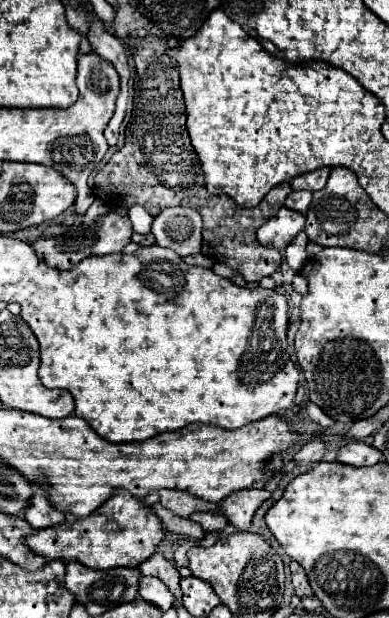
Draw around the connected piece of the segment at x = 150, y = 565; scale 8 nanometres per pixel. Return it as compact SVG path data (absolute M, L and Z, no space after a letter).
M153 553L147 561L143 561L139 565L139 571L143 575L153 575L153 577L161 577L161 581L165 581L169 585L169 589L173 589L175 597L181 599L181 589L179 589L179 581L181 575L175 569L175 565L171 561L167 561L161 553Z

